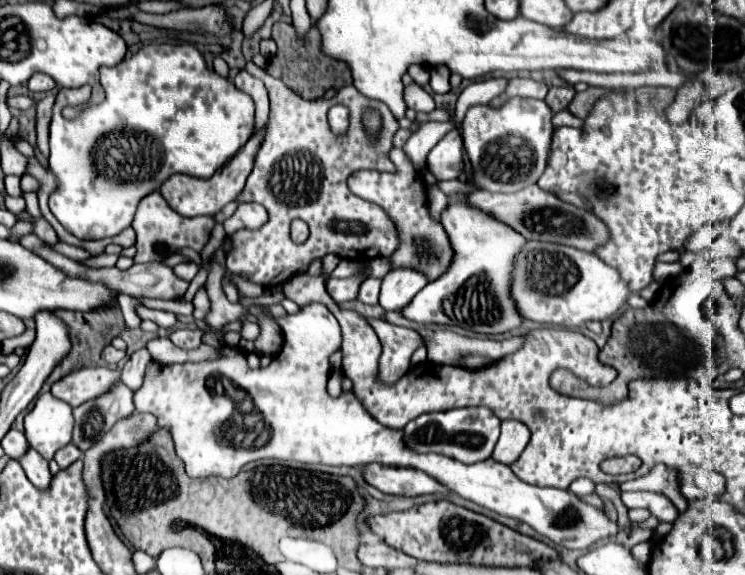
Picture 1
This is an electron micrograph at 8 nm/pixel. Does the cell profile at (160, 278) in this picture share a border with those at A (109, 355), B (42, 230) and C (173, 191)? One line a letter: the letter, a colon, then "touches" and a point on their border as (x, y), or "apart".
A: apart
B: touches (42, 239)
C: apart

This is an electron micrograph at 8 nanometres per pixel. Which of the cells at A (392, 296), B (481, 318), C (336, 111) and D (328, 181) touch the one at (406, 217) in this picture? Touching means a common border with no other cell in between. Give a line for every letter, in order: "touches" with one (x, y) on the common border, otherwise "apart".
A: touches (415, 268)
B: touches (450, 249)
C: apart
D: touches (377, 203)

